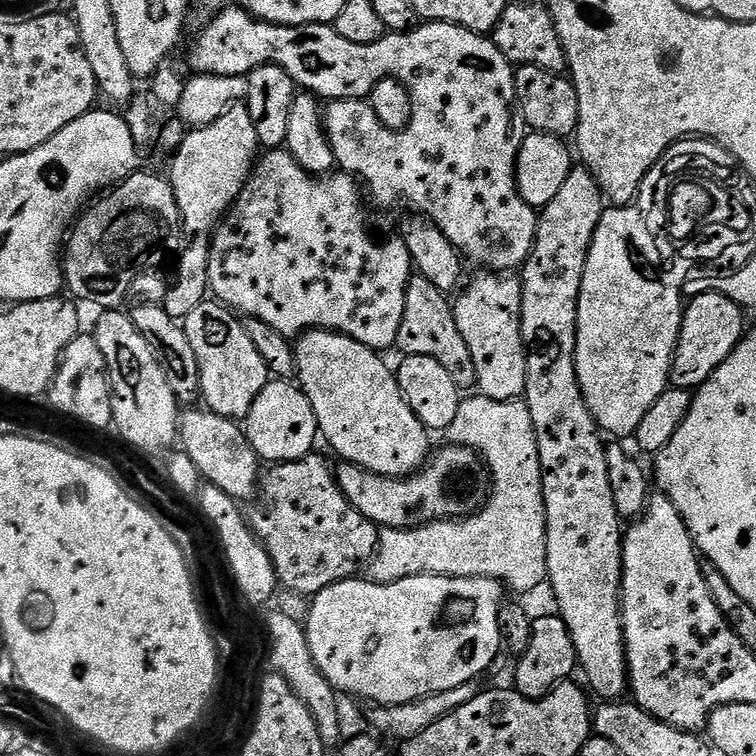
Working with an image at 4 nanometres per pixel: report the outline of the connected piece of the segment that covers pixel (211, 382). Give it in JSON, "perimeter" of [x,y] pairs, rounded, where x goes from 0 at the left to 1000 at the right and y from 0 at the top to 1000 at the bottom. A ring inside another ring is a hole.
{"perimeter":[[[290,399],[263,402],[261,407],[251,410],[251,415],[241,427],[246,447],[251,447],[257,474],[262,474],[265,521],[274,544],[298,550],[302,556],[321,557],[331,542],[331,537],[336,537],[336,526],[341,526],[341,521],[347,521],[347,516],[353,511],[357,501],[352,479],[347,479],[347,468],[341,468],[336,452],[331,452],[331,442],[325,442],[321,427]]]}

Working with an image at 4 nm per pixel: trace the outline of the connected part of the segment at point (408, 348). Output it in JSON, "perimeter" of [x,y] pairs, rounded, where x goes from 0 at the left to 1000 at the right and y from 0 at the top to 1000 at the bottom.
{"perimeter":[[[554,362],[546,364],[540,373],[537,410],[532,415],[532,431],[526,437],[522,459],[530,460],[534,471],[562,471],[585,479],[585,484],[595,489],[595,500],[601,500],[610,516],[630,513],[627,474],[622,474],[622,458],[616,458],[616,447],[606,442],[606,426],[598,414],[594,393],[582,386],[574,373]]]}

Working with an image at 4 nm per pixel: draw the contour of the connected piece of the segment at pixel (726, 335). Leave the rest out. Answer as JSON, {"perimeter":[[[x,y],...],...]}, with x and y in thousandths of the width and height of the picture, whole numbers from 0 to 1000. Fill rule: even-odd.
{"perimeter":[[[922,385],[921,393],[909,398],[902,421],[902,431],[897,442],[897,458],[892,463],[892,474],[886,484],[884,501],[888,512],[919,516],[930,511],[934,500],[966,474],[966,468],[976,458],[987,438],[984,430],[985,409],[980,407],[954,386]]]}

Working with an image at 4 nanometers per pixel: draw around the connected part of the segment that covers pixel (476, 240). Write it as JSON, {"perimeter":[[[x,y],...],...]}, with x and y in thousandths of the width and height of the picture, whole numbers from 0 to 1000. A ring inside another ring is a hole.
{"perimeter":[[[315,9],[296,11],[291,17],[280,22],[279,28],[269,33],[265,49],[259,53],[259,60],[254,63],[254,85],[259,89],[258,94],[276,101],[327,101],[341,87],[348,85],[361,85],[373,87],[378,98],[392,111],[393,118],[411,124],[425,134],[450,132],[439,139],[433,139],[430,144],[429,167],[434,180],[434,188],[442,198],[446,218],[460,231],[470,233],[483,250],[504,270],[508,275],[519,275],[522,270],[541,270],[546,282],[554,283],[571,292],[595,315],[598,324],[608,333],[610,340],[626,344],[642,356],[663,362],[676,361],[679,357],[692,356],[698,337],[704,333],[706,315],[709,313],[709,294],[712,290],[710,276],[702,275],[685,257],[683,245],[683,210],[690,198],[690,188],[696,179],[696,165],[693,155],[685,151],[683,140],[683,103],[679,86],[673,85],[672,78],[661,70],[659,61],[644,46],[634,42],[624,42],[620,37],[612,37],[604,32],[591,32],[590,29],[561,29],[545,38],[542,42],[513,42],[500,56],[480,58],[479,56],[462,56],[459,50],[452,50],[447,40],[439,32],[406,32],[405,34],[368,34],[354,32],[349,26],[339,26],[325,13]],[[507,106],[525,106],[537,114],[544,132],[544,161],[532,173],[519,173],[505,167],[504,157],[495,149],[488,134],[460,132],[466,122],[485,128],[500,114],[500,108]]]}

